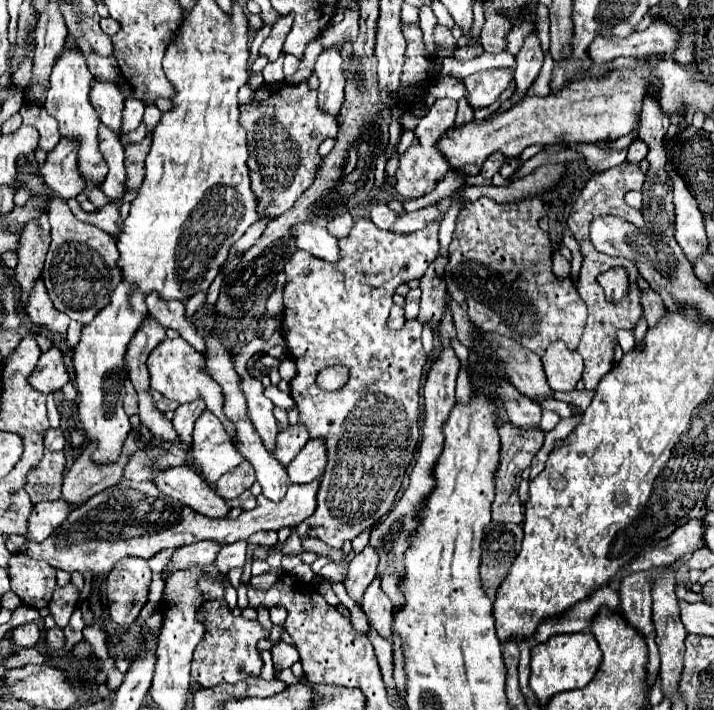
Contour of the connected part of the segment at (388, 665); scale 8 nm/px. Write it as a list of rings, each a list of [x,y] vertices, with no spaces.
[[[373,628],[369,632],[369,640],[375,646],[375,654],[377,654],[377,660],[379,660],[379,666],[381,666],[381,674],[383,674],[387,692],[395,694],[395,688],[391,684],[391,680],[393,680],[393,650],[391,650],[391,642],[383,640],[379,634],[375,634]]]

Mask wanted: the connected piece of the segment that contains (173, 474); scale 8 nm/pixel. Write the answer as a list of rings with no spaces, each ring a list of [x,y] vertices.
[[[189,466],[155,472],[153,482],[163,494],[173,496],[175,500],[195,508],[207,518],[227,518],[231,512],[231,506],[223,498],[219,498],[215,490]]]

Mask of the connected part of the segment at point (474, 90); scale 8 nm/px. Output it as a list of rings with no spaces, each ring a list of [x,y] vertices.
[[[487,70],[467,76],[465,82],[465,100],[473,110],[491,106],[501,92],[509,86],[513,70]]]

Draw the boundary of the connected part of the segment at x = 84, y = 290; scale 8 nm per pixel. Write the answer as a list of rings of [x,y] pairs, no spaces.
[[[49,196],[49,224],[51,224],[51,248],[47,252],[43,282],[47,294],[59,312],[65,312],[71,320],[89,324],[97,312],[111,298],[113,288],[119,284],[117,246],[115,240],[93,224],[79,222],[65,200]]]

